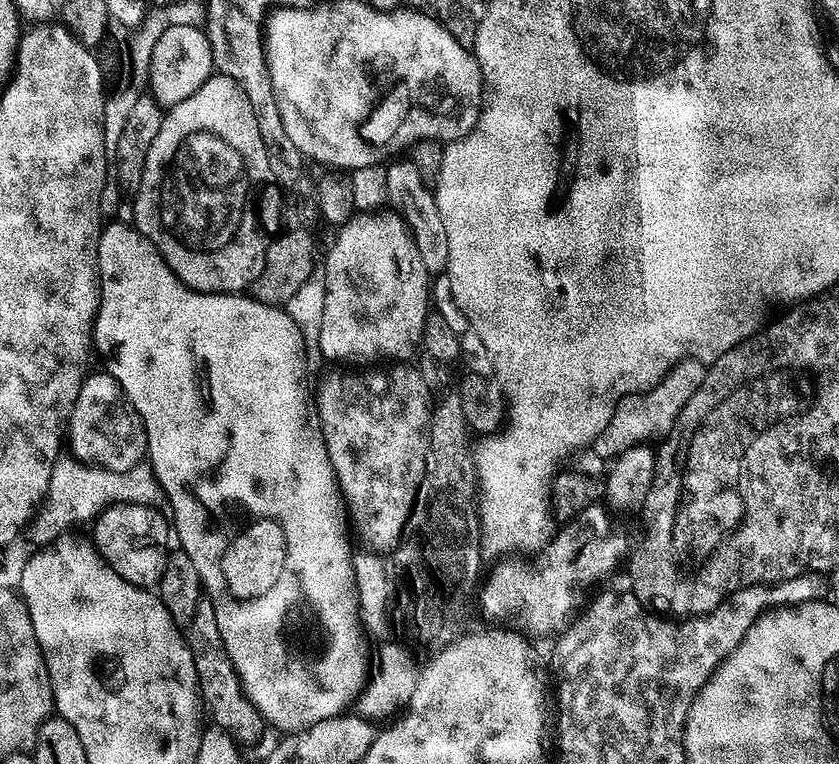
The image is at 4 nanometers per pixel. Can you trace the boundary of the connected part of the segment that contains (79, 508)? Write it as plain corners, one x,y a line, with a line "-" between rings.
61,458
57,460
50,474
44,500
33,516
26,536
29,536
36,546
50,544
65,535
71,529
68,528
71,524
87,525
97,512
103,512
110,504
141,504
147,508
164,510
168,508
168,499
160,483
156,481
152,468
146,462
136,464
125,472
115,472
81,464
75,458

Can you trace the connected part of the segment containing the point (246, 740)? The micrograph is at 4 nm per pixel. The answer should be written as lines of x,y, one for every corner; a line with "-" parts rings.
201,598
198,602
198,610
194,610
194,616
186,626
186,639
194,658
198,696
206,712
208,707
208,712
212,715
211,723
224,732
229,732
242,746
256,745
258,738
264,733
266,721
244,693
240,675
222,642
222,634
218,634
218,618
214,618
214,606
207,598

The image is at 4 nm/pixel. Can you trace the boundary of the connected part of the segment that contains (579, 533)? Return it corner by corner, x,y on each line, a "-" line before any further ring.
592,503
573,520
567,521
561,527
564,529
552,541
549,539
533,560
524,561
520,556
512,556
509,560
498,561
492,573
489,576
487,573
482,580
478,604
480,600
485,614
496,618
497,625
509,624
507,627
512,630
525,628
529,637
551,637
568,628
584,595
595,584
602,583
619,566
620,559
622,564
629,551
627,534
612,525
607,510
601,504

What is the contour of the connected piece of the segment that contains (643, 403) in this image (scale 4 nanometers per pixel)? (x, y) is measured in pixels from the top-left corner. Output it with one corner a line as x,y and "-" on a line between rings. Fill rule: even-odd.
688,356
672,365
668,373
650,390
619,400
614,414
610,414
610,420
606,422
606,428
592,441
591,451
601,458
615,458
636,443
651,441
651,436
667,437
686,402
690,402
690,398
694,398
694,394
703,386
705,371
706,365
703,362

